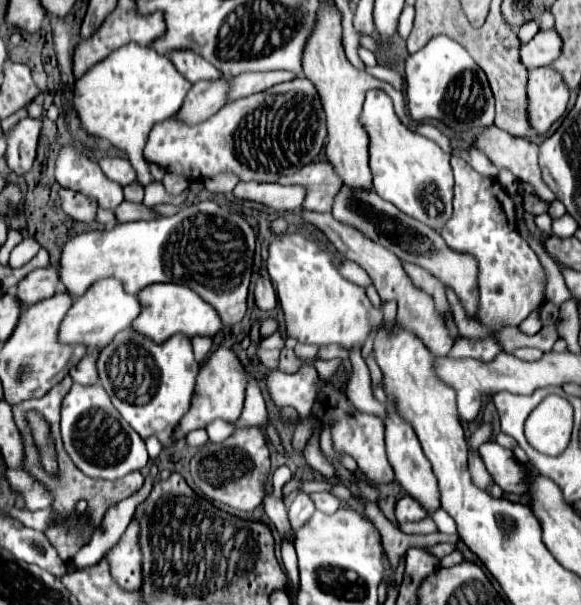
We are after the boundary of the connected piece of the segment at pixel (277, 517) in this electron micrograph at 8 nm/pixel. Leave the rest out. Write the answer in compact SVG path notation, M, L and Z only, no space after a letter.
M265 494L263 506L265 506L265 514L267 514L269 520L277 526L279 534L289 534L289 536L293 538L293 530L291 530L291 526L289 526L289 520L287 520L287 508L285 508L283 500Z

